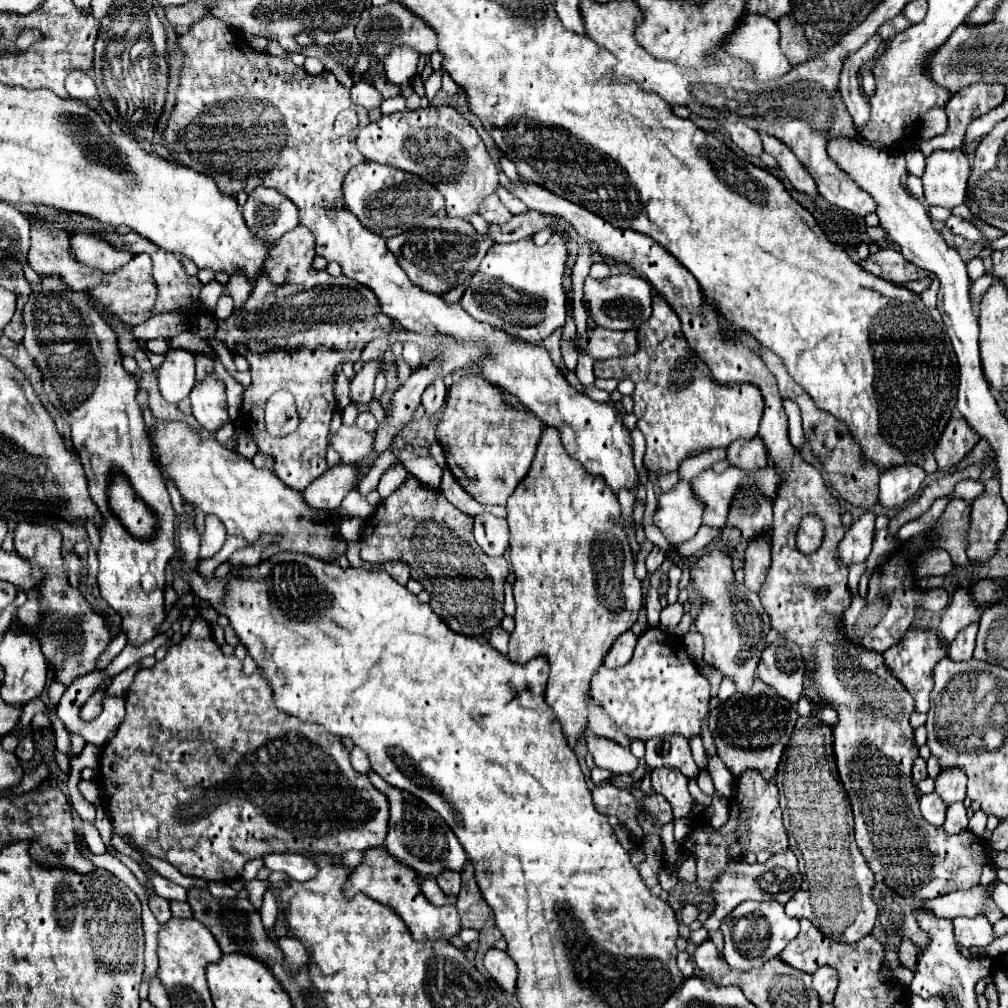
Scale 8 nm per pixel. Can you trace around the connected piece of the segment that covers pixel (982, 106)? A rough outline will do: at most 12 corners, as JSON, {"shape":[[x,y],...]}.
{"shape":[[972,83],[946,105],[948,131],[920,141],[928,157],[962,147],[976,117],[1006,99],[1002,83]]}

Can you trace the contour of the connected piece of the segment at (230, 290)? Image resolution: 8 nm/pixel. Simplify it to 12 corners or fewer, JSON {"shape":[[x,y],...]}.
{"shape":[[230,277],[226,293],[234,299],[234,309],[242,311],[252,291],[250,283]]}

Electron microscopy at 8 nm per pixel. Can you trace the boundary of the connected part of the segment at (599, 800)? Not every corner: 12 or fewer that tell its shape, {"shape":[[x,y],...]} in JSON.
{"shape":[[612,783],[592,789],[600,813],[630,829],[652,889],[664,869],[660,831],[674,821],[658,793],[636,799]]}

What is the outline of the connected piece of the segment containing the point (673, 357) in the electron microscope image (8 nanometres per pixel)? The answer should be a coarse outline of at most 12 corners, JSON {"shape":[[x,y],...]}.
{"shape":[[656,297],[630,377],[651,482],[758,433],[760,389],[720,385]]}

